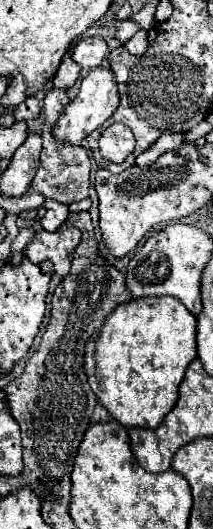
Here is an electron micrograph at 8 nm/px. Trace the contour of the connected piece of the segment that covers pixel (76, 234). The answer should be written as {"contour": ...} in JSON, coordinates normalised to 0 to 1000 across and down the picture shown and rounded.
{"contour":[[[296,423],[268,439],[174,435],[155,454],[117,465],[108,480],[146,495],[230,491],[249,499],[249,514],[305,526],[333,510],[343,473],[371,457],[380,457],[380,439],[333,423]]]}

